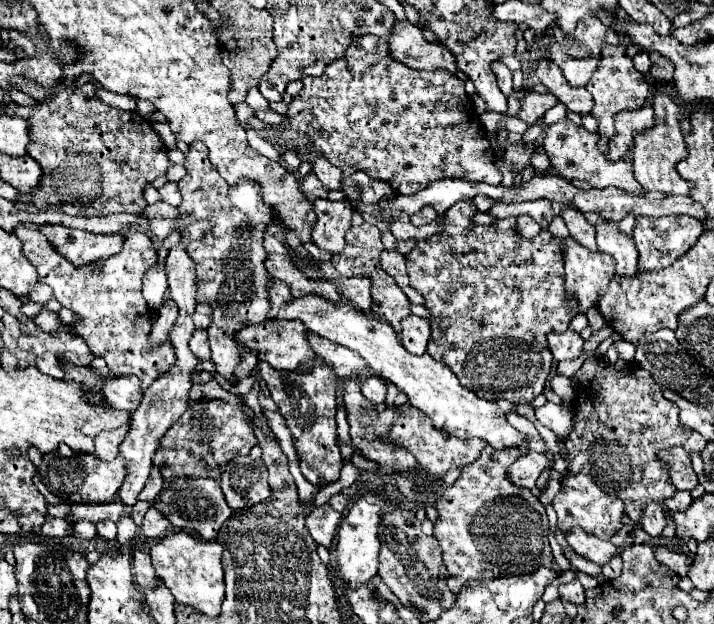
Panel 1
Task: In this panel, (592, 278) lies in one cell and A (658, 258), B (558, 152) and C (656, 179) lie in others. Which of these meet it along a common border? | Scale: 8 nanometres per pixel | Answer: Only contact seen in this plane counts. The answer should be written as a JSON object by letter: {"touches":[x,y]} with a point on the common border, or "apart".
{"A":"apart","B":"apart","C":"apart"}

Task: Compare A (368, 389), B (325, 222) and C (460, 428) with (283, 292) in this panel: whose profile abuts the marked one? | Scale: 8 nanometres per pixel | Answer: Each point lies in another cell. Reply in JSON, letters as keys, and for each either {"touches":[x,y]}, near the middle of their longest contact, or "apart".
{"A":"apart","B":"apart","C":{"touches":[281,306]}}

